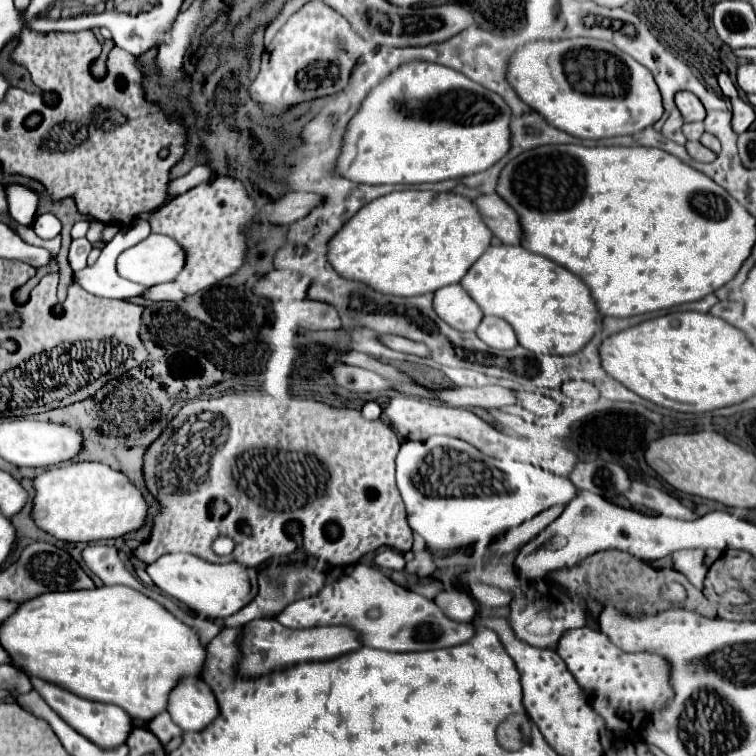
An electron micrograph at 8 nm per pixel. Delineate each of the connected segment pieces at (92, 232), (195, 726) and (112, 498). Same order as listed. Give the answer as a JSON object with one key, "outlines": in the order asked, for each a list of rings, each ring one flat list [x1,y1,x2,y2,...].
{"outlines":[[[89,221,89,231,87,231,87,239,89,239,89,243,93,245,93,243,103,243,103,223,101,221]],[[203,679,181,681,169,697,169,715,183,731,203,731,219,717,219,705]],[[71,463,65,467,53,467,45,473,41,473,39,477,35,477,35,499,33,499,33,519,37,523,37,527,41,527,43,531,51,533,53,537,61,539,61,541,101,541,101,539,117,539,123,537,127,533,135,533,143,527,145,519,147,519,147,511,149,505,141,493,141,489,137,485,133,485,133,481,123,475,121,471,111,469,109,465,103,463]]]}

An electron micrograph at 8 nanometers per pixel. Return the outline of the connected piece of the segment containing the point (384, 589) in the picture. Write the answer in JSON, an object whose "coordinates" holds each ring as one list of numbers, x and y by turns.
{"coordinates":[[363,563,331,567,325,587,315,597,299,599,287,605,287,609,283,609,277,619,281,625,291,629,349,625,359,631,361,643,365,647,385,651,427,651,455,647,467,643,475,635,473,623,451,621,431,599,425,599,423,595,393,583,381,571]]}

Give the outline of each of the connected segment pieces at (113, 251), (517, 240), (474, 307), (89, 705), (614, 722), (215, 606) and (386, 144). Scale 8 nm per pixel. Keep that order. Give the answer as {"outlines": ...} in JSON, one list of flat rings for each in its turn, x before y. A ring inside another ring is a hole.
{"outlines":[[[135,219,135,223,129,229,121,229,101,249,101,255,99,255,97,263,93,267,89,267,87,279,83,279,82,269,74,273,75,281,81,287,85,287,89,293,101,295,101,297,109,297,109,299,133,299,133,297,143,295,147,291,147,287,131,283,131,281,123,279,123,277,119,277,119,273,115,269,115,261,125,249,137,245,149,233,151,233,149,221,147,219]],[[497,193,481,195,479,199,475,199,475,203,487,227,493,229,495,237,499,237,505,245,521,245,523,229,519,225,519,215,511,205,507,205]],[[459,283,435,291,433,305,439,317,459,331,475,331,483,319,481,307]],[[29,677,31,683,33,683,33,689,45,699,45,703,65,721,69,723,77,733,85,735,89,741,95,741,99,747,105,747,105,749,111,749,115,745,121,745,127,741,127,735,129,731,133,729,133,721,131,717,121,709,121,707,115,707,115,705,109,705,109,703,97,703,97,701,89,701,89,699,83,699,83,697,77,697,75,693,55,685,55,683,49,683,49,681,43,681,43,679,35,679,35,677]],[[589,627,571,629,561,637,557,653,567,663,567,669,573,673,579,687,585,691,593,711,605,719,607,729,615,737,639,737,643,721,665,709,673,697,671,663,665,657,647,651,625,653,601,631]],[[171,553,159,557,147,567,153,583,167,595,183,601,207,619,223,619,245,607,257,593,257,571,241,567,237,563,215,565,191,553]],[[411,61,391,73,361,103,359,113,351,119,345,145,337,159,339,175,369,185,403,183,419,185,445,179,459,179,495,165,511,149,509,123,513,113,503,97,471,81,463,73,425,61]]]}

